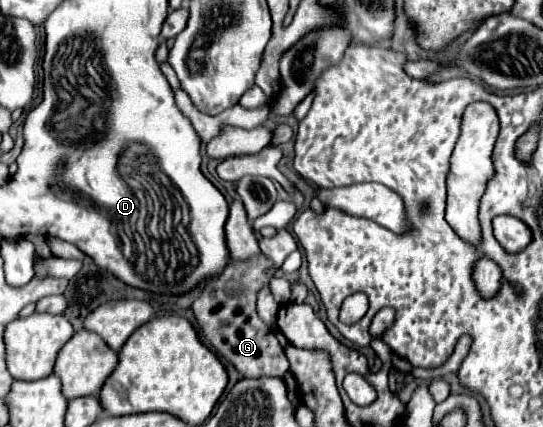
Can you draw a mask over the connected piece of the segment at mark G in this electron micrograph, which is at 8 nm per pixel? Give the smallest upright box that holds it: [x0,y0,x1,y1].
[193,255,289,377]

